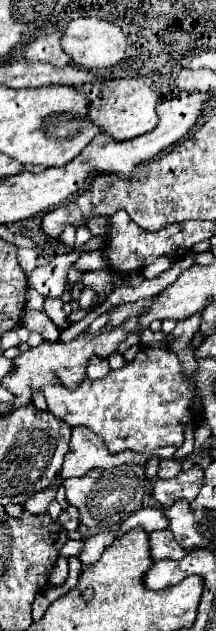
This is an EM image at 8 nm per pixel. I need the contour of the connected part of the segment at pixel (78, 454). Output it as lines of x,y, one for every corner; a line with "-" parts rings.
71,427
71,441
69,441
69,451
63,461
61,477
81,477
93,467
115,467
115,465
145,465
149,457
159,455
159,457
173,457
175,447
161,447
153,453
140,454
125,451
119,455
113,455
107,451
103,445
103,439
97,437
93,431
87,427

